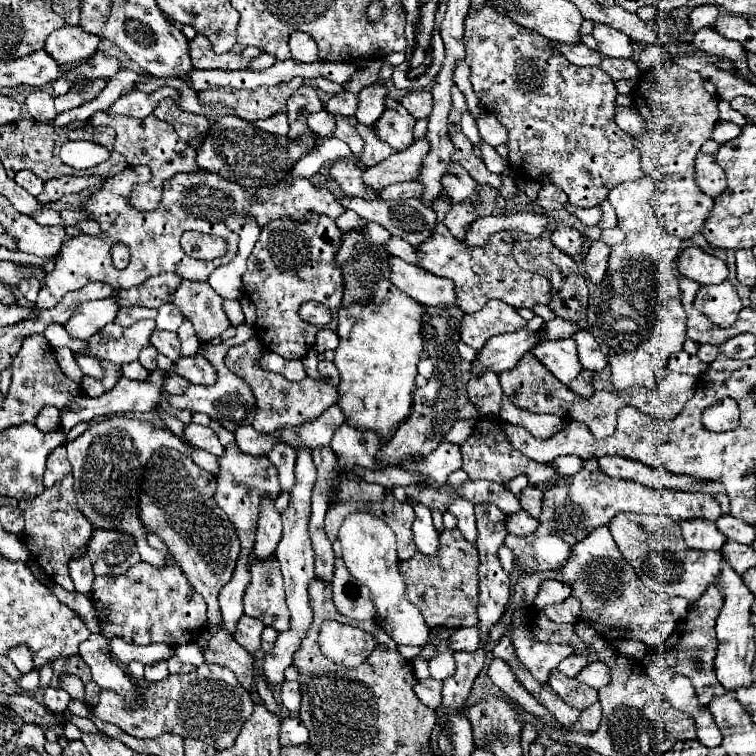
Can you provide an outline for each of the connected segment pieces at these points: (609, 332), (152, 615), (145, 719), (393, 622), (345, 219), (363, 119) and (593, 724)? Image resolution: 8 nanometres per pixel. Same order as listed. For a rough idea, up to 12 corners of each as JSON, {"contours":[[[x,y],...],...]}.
{"contours":[[[653,180],[609,192],[625,242],[587,308],[615,390],[655,388],[687,340],[681,240]],[[171,556],[97,576],[101,634],[175,648],[207,604]],[[219,664],[129,676],[139,700],[101,690],[95,716],[151,740],[163,732],[231,748],[251,694]],[[367,512],[339,528],[343,562],[369,588],[377,624],[425,646],[429,626],[405,596],[393,530]],[[347,210],[335,224],[341,232],[365,232],[365,222]],[[371,84],[359,92],[357,122],[371,126],[385,110],[389,88]],[[601,704],[581,710],[579,728],[597,732]]]}

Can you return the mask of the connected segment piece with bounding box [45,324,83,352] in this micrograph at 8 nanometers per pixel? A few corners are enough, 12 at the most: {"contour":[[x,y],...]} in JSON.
{"contour":[[59,324],[47,326],[45,336],[51,348],[83,348],[81,340],[71,340]]}

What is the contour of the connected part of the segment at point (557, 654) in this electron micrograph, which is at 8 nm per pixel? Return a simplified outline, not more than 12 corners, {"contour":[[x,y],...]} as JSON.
{"contour":[[533,606],[513,612],[511,642],[519,662],[541,684],[575,652],[535,640]]}

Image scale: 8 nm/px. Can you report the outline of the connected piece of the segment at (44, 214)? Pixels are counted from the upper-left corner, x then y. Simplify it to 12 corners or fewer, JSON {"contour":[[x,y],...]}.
{"contour":[[49,209],[31,214],[40,225],[64,226],[60,214]]}

